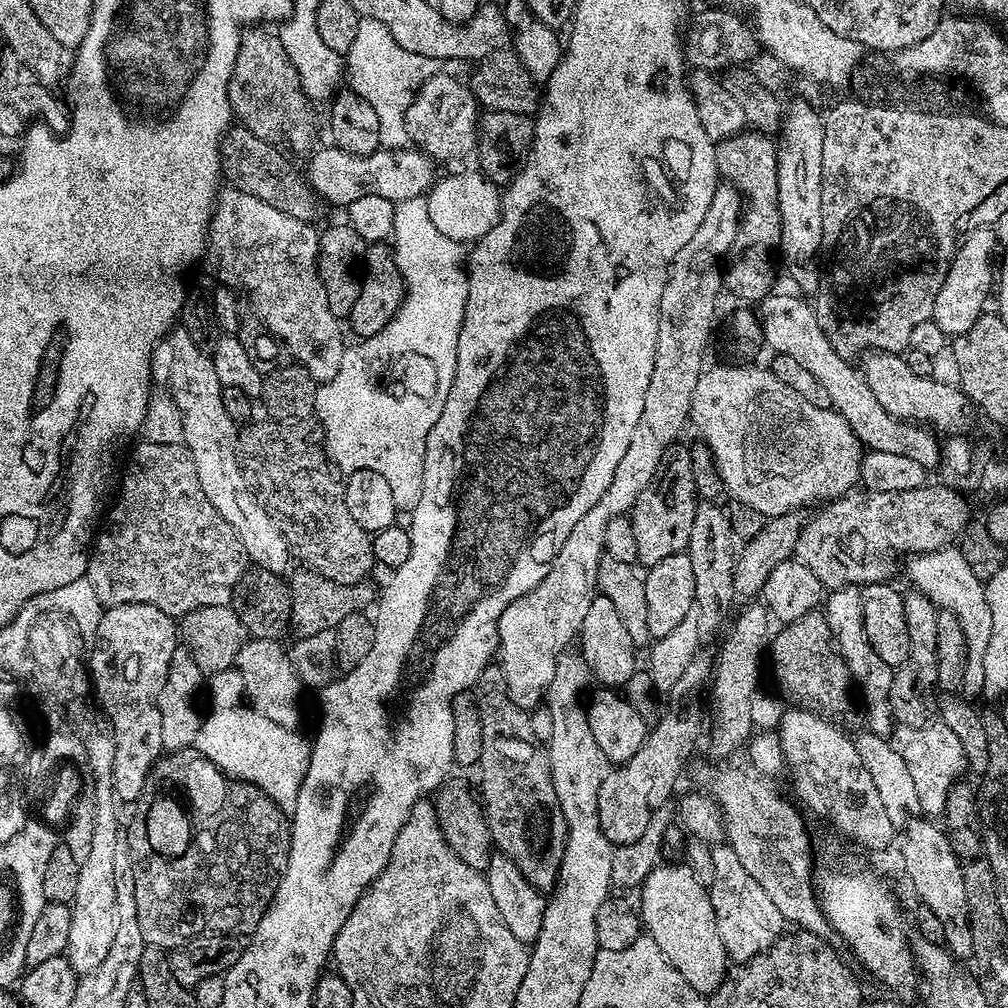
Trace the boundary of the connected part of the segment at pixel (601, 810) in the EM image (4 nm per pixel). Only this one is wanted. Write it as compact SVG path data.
M697 654L686 666L686 674L678 678L678 682L670 693L672 701L666 704L667 711L661 715L655 724L651 725L648 737L644 739L644 745L624 764L617 764L605 775L602 786L598 790L598 822L600 829L604 832L604 837L608 839L609 844L613 846L623 846L633 844L646 834L648 828L653 827L656 811L667 802L672 796L672 791L676 788L676 779L680 776L680 771L684 768L684 763L692 756L692 751L696 748L696 743L700 740L700 727L704 724L704 716L700 712L692 712L696 708L696 691L700 687L709 683L710 677L714 672L714 664L711 659L708 660L704 654Z

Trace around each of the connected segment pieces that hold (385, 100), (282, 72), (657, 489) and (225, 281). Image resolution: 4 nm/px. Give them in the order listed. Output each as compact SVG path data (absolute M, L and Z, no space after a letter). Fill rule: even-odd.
M361 19L354 46L350 46L346 54L346 84L374 106L374 114L378 114L380 142L385 149L400 150L409 143L408 127L404 125L408 108L421 86L437 72L437 61L402 50L382 22Z
M249 27L240 37L240 53L228 83L228 97L235 119L266 142L277 146L288 144L289 153L311 153L317 143L313 101L304 93L299 74L283 50L278 36L263 32L260 28L263 27ZM264 95L276 96L276 100L256 100Z
M672 444L666 454L662 454L662 462L650 486L642 490L630 513L634 539L637 542L637 561L644 566L657 564L662 562L662 558L670 558L670 554L685 551L690 542L690 530L694 526L698 503L696 472L692 469L691 450L683 448L682 444Z
M228 186L217 195L212 210L206 261L216 275L215 283L240 294L245 292L247 303L284 343L289 357L306 369L313 380L323 382L338 374L346 341L341 321L330 314L330 302L326 302L326 290L320 281L320 232L316 226L290 218L290 214L266 206L262 198Z

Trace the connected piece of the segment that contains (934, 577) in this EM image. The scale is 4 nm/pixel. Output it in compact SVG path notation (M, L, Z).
M949 546L936 552L922 552L911 557L907 564L908 580L912 583L909 585L930 597L937 609L954 614L968 643L969 659L983 659L992 633L986 584L976 577L974 570L970 570L970 562L962 558L959 547Z

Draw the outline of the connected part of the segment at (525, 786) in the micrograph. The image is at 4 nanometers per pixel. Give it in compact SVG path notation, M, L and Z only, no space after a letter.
M499 663L488 664L486 670L478 674L470 693L481 716L478 796L484 816L488 819L492 843L503 855L510 857L514 866L522 870L522 874L541 894L551 893L556 886L560 860L564 857L568 828L554 794L548 753L532 741L536 732L532 716L511 701L506 676Z

